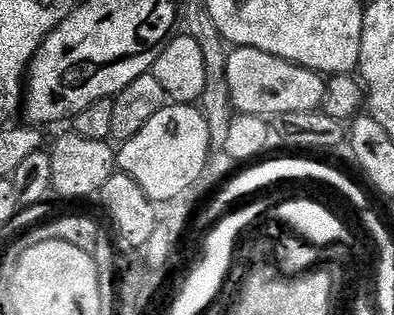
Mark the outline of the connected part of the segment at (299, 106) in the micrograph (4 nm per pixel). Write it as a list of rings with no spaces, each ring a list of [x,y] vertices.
[[[233,47],[226,62],[226,82],[232,107],[237,113],[279,118],[282,114],[315,112],[324,102],[325,77],[295,64],[291,58],[275,56],[257,48]]]

